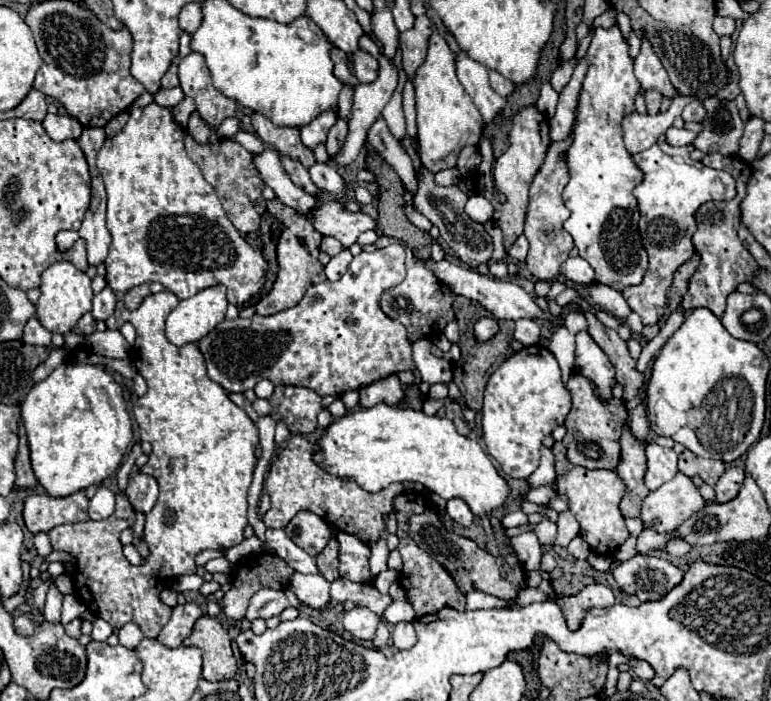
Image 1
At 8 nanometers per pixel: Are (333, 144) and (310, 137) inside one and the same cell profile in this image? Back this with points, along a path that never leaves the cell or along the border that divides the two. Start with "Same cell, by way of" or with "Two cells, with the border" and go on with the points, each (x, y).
Two cells, with the border (324, 143), (326, 142), (329, 130), (337, 123), (338, 118)

